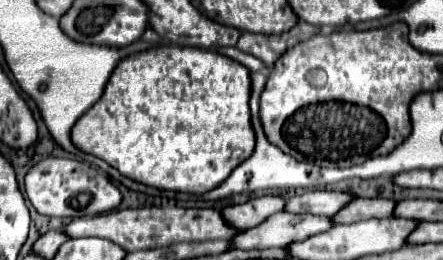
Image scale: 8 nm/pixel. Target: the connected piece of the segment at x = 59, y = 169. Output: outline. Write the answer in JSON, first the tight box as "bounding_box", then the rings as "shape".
{"bounding_box":[26,157,122,217],"shape":[[[46,157],[28,171],[26,195],[32,207],[48,217],[100,215],[106,211],[114,211],[122,201],[120,191],[110,183],[110,179],[104,173],[88,167],[82,161],[60,159],[60,157]]]}

